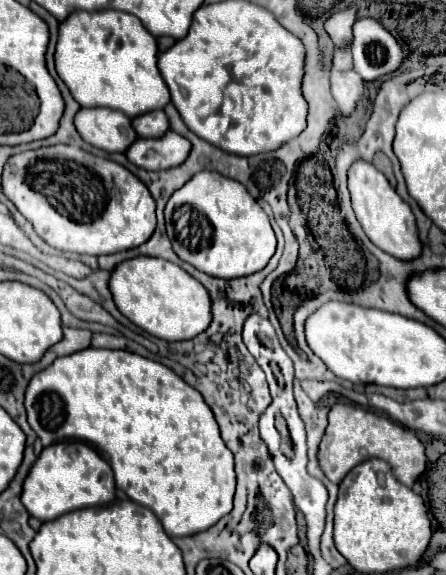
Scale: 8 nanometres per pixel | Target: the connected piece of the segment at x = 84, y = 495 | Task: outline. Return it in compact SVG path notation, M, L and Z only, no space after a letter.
M64 442L52 444L52 448L44 448L32 466L32 472L24 480L22 490L22 504L30 516L40 518L42 522L56 520L74 510L100 508L110 504L114 498L116 486L110 464L84 442Z

